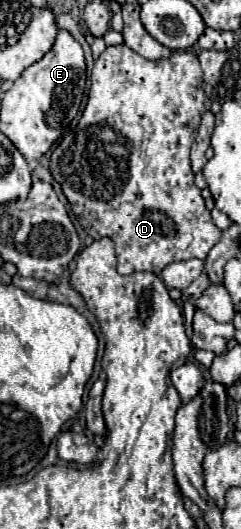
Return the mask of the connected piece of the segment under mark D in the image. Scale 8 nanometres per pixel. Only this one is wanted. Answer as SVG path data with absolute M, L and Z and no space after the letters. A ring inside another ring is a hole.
M117 45L117 47L107 47L101 57L95 61L95 67L91 71L91 89L89 89L89 101L87 107L83 111L83 117L77 125L77 133L75 133L75 145L73 149L63 149L61 145L61 153L59 153L59 145L53 149L51 155L51 175L53 179L61 185L67 201L71 203L71 209L77 217L77 221L81 223L81 227L93 237L93 239L101 239L101 237L111 237L115 241L115 249L117 249L117 271L121 275L129 275L133 271L151 271L155 275L159 275L169 263L175 261L187 261L187 259L205 259L211 251L211 247L221 239L221 229L215 227L215 223L211 221L211 215L205 207L205 201L201 197L201 191L195 187L193 183L193 171L191 171L191 161L189 161L189 151L191 145L197 137L197 129L201 123L203 113L207 113L211 107L211 101L207 99L207 95L203 93L203 71L199 67L199 59L193 51L173 51L169 59L159 59L159 61L149 61L143 59L141 55L137 55L135 51L131 51L127 45ZM135 129L141 129L141 137L135 139L133 133L137 133Z

